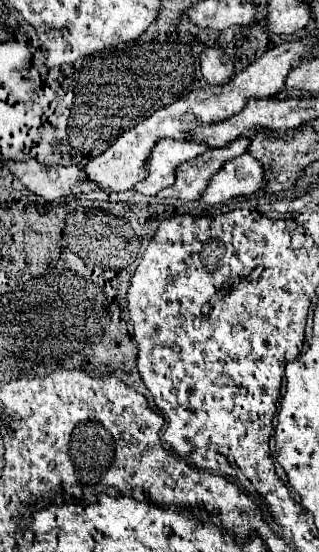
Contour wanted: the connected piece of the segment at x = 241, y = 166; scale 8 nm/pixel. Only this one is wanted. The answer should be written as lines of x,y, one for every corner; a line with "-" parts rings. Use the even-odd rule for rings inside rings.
240,155
224,163
224,167
212,175
200,201
206,205
224,203
230,197
252,195
264,185
262,165
252,155

